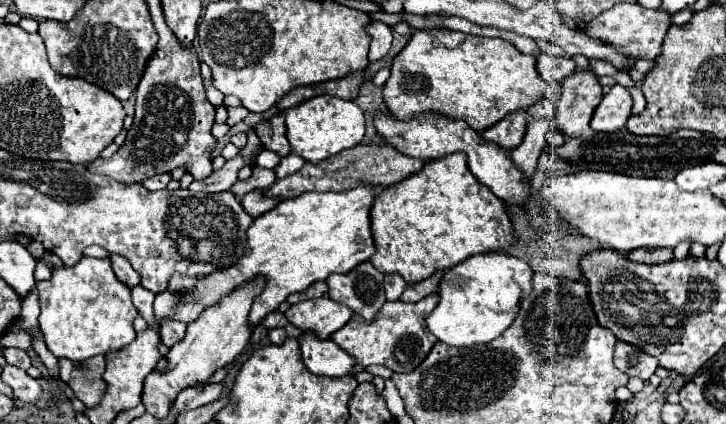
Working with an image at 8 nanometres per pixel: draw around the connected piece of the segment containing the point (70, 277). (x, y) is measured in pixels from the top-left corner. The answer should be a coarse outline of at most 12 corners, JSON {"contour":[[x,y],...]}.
{"contour":[[110,259],[40,281],[54,357],[80,363],[136,339],[138,311]]}

